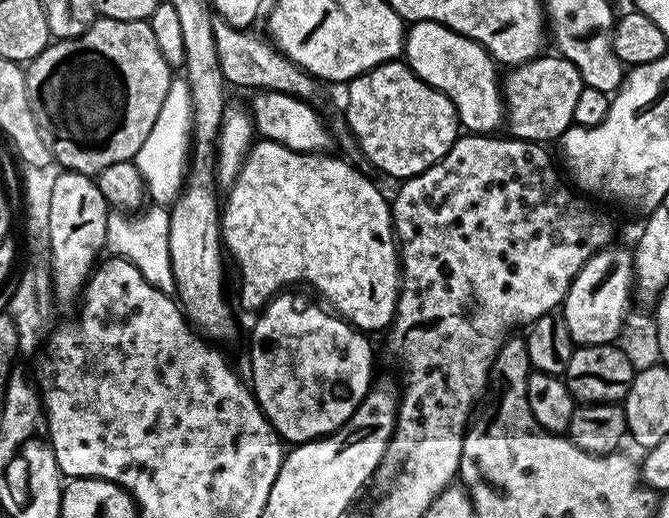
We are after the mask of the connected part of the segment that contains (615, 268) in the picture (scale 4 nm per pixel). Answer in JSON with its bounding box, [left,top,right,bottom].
[562,246,636,346]

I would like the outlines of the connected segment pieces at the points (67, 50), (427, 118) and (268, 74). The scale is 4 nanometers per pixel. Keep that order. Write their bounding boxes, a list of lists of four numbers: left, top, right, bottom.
[[26,18,174,178],[347,59,461,181],[213,19,321,105]]

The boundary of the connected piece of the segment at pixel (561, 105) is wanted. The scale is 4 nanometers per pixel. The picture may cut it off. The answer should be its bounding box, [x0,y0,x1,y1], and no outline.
[502,54,586,144]

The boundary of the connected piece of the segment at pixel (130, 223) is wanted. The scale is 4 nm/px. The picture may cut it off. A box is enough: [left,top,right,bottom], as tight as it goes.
[106,206,176,294]

